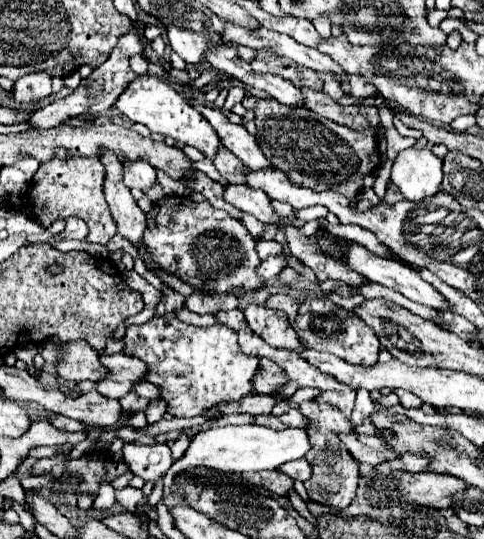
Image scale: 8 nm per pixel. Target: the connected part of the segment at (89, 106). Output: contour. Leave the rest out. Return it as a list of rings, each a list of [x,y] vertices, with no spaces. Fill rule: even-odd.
[[[138,21],[138,27],[130,29],[126,35],[120,37],[116,49],[110,53],[110,57],[106,59],[106,63],[102,63],[100,67],[96,67],[90,77],[82,79],[80,85],[78,85],[78,89],[74,89],[74,93],[66,95],[64,99],[54,101],[54,103],[42,107],[40,111],[36,111],[34,115],[30,115],[28,117],[30,127],[36,129],[36,131],[44,131],[44,129],[52,129],[52,127],[62,125],[66,119],[70,119],[74,115],[82,115],[82,113],[106,113],[116,103],[116,99],[120,97],[122,89],[126,89],[128,81],[136,77],[136,73],[128,65],[128,59],[132,55],[136,55],[136,53],[142,53],[142,49],[144,49],[142,41],[140,41],[142,33],[144,33],[144,23]]]

